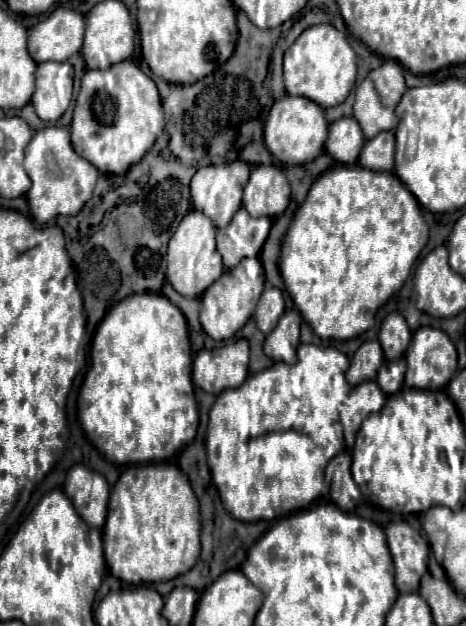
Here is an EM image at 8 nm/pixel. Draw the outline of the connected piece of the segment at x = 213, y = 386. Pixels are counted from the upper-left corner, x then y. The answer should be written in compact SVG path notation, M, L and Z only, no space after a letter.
M245 338L223 348L201 350L193 360L193 382L209 394L239 388L247 378L249 342Z

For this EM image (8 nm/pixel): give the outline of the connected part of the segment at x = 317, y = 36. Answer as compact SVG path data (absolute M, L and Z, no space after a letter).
M331 24L307 28L283 57L283 78L287 94L309 98L321 108L341 104L349 96L351 88L355 87L355 76L357 54L349 46L345 34Z

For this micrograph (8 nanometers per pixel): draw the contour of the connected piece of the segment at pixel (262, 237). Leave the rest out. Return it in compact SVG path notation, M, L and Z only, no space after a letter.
M241 208L229 226L217 230L217 250L223 256L225 268L237 266L247 256L257 256L261 251L272 226L268 217L251 218Z

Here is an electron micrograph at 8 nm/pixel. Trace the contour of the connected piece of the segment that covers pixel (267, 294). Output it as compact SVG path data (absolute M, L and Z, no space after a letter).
M265 288L261 294L261 300L257 304L257 310L255 310L257 328L263 334L269 334L277 326L283 310L285 310L283 292L279 288Z

